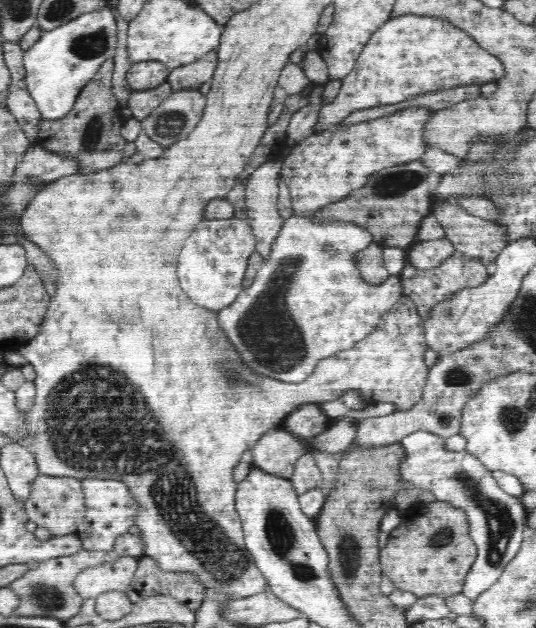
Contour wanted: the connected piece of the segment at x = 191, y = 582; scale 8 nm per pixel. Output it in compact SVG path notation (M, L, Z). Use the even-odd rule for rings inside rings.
M144 556L138 560L134 578L130 582L130 586L126 588L125 593L133 603L144 600L144 598L150 598L150 596L156 596L156 594L163 594L186 605L188 610L196 611L205 598L206 589L193 574L189 572L166 572L159 567L158 562Z

